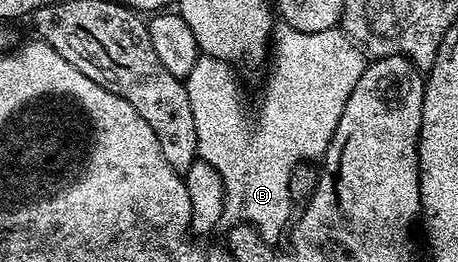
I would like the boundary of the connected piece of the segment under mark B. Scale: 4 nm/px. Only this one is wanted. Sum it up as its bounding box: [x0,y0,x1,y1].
[183,22,367,242]

